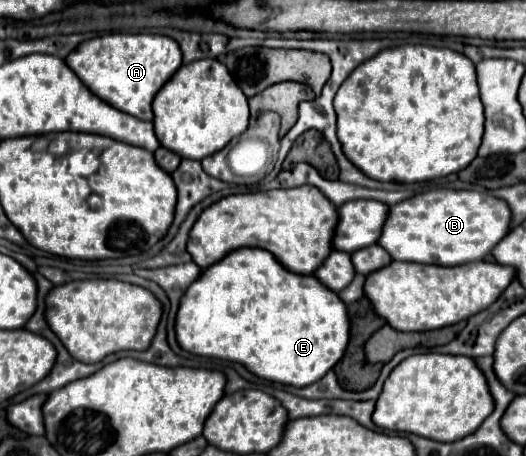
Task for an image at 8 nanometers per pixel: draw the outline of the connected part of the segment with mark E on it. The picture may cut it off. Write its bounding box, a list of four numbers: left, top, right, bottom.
[175,248,349,386]

